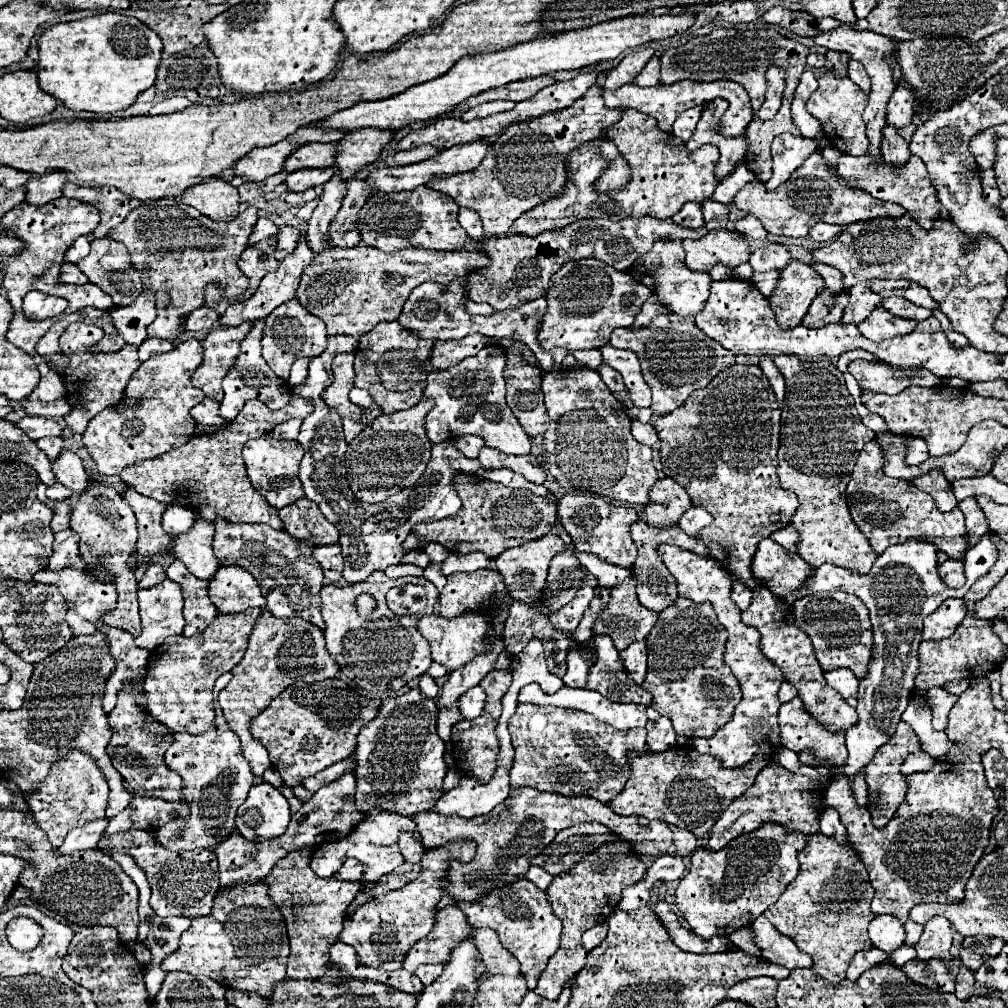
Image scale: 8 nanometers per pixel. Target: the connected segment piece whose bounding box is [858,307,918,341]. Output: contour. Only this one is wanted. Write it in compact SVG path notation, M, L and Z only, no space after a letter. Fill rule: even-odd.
M876 307L858 325L858 329L870 341L882 341L882 339L890 339L890 337L896 337L896 335L906 335L906 333L914 331L916 325L918 325L918 321L914 321L914 319L902 319L902 317L896 317L888 311L884 311L882 307Z

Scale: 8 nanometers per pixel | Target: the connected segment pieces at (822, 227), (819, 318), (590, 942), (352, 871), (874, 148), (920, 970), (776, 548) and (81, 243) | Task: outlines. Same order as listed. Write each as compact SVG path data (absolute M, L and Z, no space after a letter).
M816 223L816 227L812 227L812 231L810 231L810 237L812 237L814 241L822 243L822 241L830 241L830 239L834 239L840 231L842 231L842 227L828 225L828 223Z
M822 291L814 297L802 325L808 329L820 329L830 323L840 323L846 305L848 305L848 291L842 293L834 291L834 295L830 291Z
M602 923L602 925L596 925L596 927L588 929L588 931L582 935L584 949L586 949L586 951L592 951L594 947L598 947L598 945L602 943L602 939L606 937L606 931L608 931L608 923Z
M346 859L344 865L340 867L340 871L336 873L334 879L348 879L348 881L360 881L364 875L366 867L364 863L360 863L358 859Z
M838 25L836 29L830 29L830 31L824 31L824 33L818 33L816 37L812 37L816 45L822 45L826 49L832 49L832 51L844 51L848 53L852 59L860 61L866 69L866 73L870 75L872 79L872 91L868 95L868 105L864 109L864 123L866 123L866 135L868 135L868 141L870 141L870 147L868 147L868 155L872 157L872 163L878 163L880 161L880 145L882 145L882 131L886 127L886 103L890 99L890 95L894 93L896 85L892 83L892 71L888 71L888 63L884 63L884 55L888 55L888 51L894 53L894 41L888 39L888 37L882 37L874 31L856 31L852 29L850 25Z
M912 959L906 965L902 965L902 971L908 975L908 979L912 979L918 985L932 987L936 991L954 993L954 975L940 959L930 959L930 961Z
M762 539L754 553L750 571L774 595L782 597L798 589L810 571L810 565L796 553L786 551L772 539Z
M80 237L80 239L76 239L76 241L72 243L72 247L66 251L64 261L68 261L68 263L78 263L82 257L88 255L88 251L90 251L90 241L88 241L88 237Z

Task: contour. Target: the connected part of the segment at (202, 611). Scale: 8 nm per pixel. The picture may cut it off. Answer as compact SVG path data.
M176 561L166 569L166 577L170 581L176 581L182 589L184 619L186 619L184 635L192 637L192 635L204 631L218 615L216 607L210 603L210 597L208 597L210 581L200 581L200 579L188 575L188 569Z

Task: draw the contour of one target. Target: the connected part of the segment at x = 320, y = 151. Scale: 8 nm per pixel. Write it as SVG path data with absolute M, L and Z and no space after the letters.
M308 143L300 147L300 151L294 151L286 159L286 171L294 173L300 169L318 169L318 167L332 167L336 157L336 145L334 143Z

